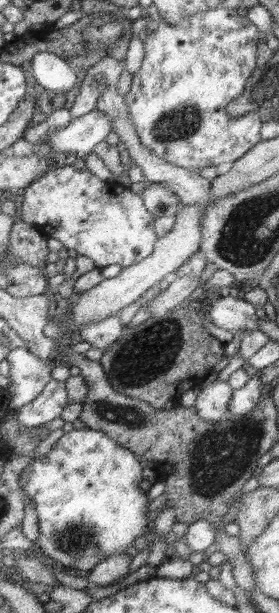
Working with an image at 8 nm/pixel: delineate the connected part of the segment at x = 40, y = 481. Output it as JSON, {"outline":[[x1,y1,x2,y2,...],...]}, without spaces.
{"outline":[[94,429,66,432,46,456,23,470,20,486,36,504,39,538,34,546,57,567,92,570,108,556,127,552,134,540,150,536,148,496,139,486,141,461,104,432]]}

